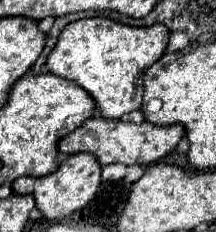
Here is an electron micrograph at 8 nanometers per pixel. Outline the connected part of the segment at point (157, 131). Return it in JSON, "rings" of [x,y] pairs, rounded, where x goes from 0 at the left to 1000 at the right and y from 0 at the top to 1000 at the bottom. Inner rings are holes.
{"rings":[[[431,500],[412,517],[394,517],[356,560],[338,560],[329,578],[310,578],[282,612],[273,612],[273,655],[282,664],[356,664],[356,655],[412,655],[431,664],[468,716],[514,707],[514,698],[551,698],[579,716],[606,707],[708,707],[736,681],[773,672],[782,655],[810,647],[810,629],[829,621],[829,603],[847,595],[856,560],[829,534],[801,543],[708,543],[690,526],[662,534],[616,534],[616,526],[569,526],[569,517],[495,517],[495,509],[458,509]]]}

